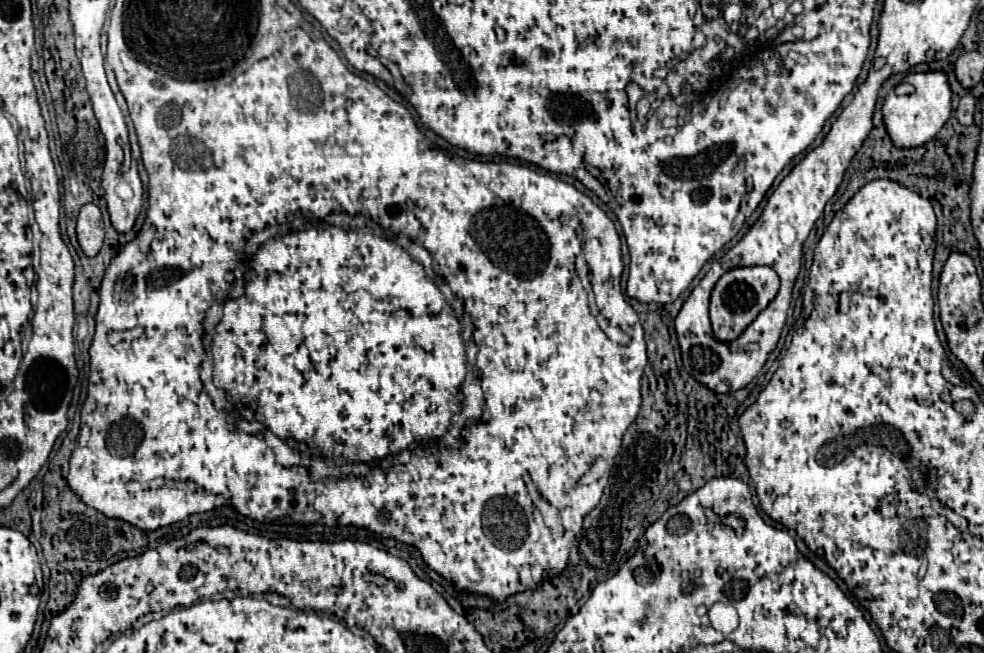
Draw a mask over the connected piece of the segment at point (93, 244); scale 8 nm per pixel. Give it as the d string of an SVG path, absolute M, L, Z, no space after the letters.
M87 203L79 211L77 219L77 239L87 257L95 257L103 245L105 225L103 215L95 203Z

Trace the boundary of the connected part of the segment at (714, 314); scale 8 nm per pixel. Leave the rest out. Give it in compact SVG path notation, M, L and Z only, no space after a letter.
M737 267L727 271L711 293L711 327L719 341L733 341L771 303L779 291L779 277L771 267Z

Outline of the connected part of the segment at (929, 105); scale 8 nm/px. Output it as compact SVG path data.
M931 71L931 73L909 73L903 81L911 83L915 87L915 93L911 95L895 95L895 91L889 91L883 103L883 123L887 129L887 135L891 137L893 145L899 149L913 149L921 147L927 141L931 141L939 129L945 125L945 121L951 115L951 89L947 83L947 75L943 71Z

